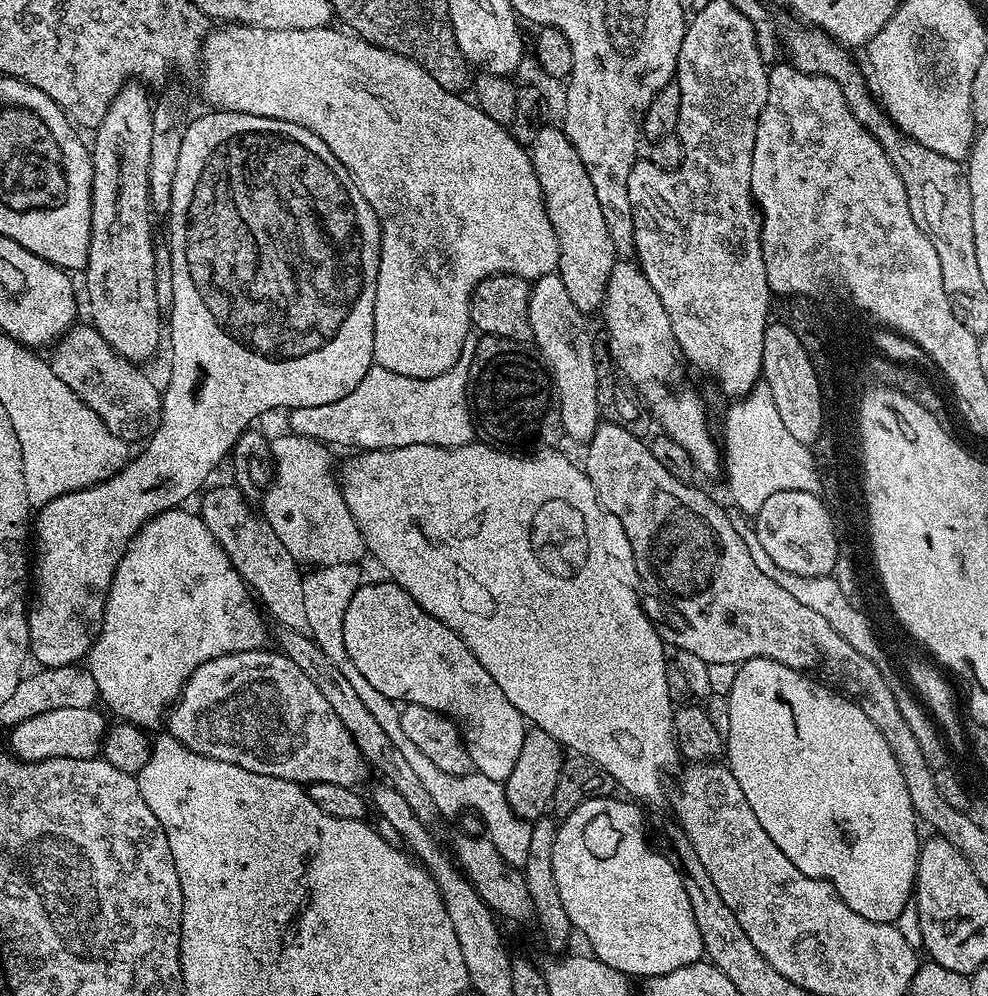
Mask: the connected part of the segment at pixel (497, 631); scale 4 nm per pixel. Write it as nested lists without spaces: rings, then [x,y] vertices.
[[[487,442],[463,444],[457,448],[443,448],[442,446],[430,446],[429,444],[398,446],[397,448],[370,448],[349,455],[352,457],[341,468],[339,465],[338,485],[341,496],[345,500],[346,506],[349,507],[350,514],[353,515],[354,522],[357,524],[357,529],[361,532],[361,536],[364,539],[364,547],[367,555],[369,557],[372,555],[392,575],[389,576],[391,583],[397,584],[402,590],[406,590],[406,594],[410,594],[410,598],[414,598],[414,602],[418,602],[418,606],[422,606],[422,610],[426,610],[426,614],[430,614],[434,618],[438,618],[438,622],[450,626],[450,630],[454,630],[454,634],[458,634],[458,638],[462,638],[462,642],[466,642],[466,646],[470,646],[474,658],[478,658],[478,662],[482,662],[482,666],[486,666],[486,670],[490,673],[490,678],[494,678],[494,682],[498,682],[498,687],[502,689],[502,694],[506,694],[506,698],[510,698],[511,704],[524,715],[525,721],[532,728],[540,728],[546,734],[550,735],[551,738],[556,739],[562,749],[577,756],[590,758],[590,762],[602,766],[602,770],[606,770],[606,774],[612,776],[615,787],[617,789],[625,788],[629,792],[627,795],[633,801],[641,802],[640,800],[645,800],[648,804],[656,804],[664,796],[664,775],[675,766],[676,760],[678,761],[676,731],[674,730],[674,722],[672,721],[674,705],[666,686],[666,672],[670,663],[669,657],[664,657],[666,645],[660,638],[660,628],[653,624],[652,619],[644,613],[642,592],[638,587],[640,584],[640,575],[634,562],[634,550],[630,550],[630,538],[626,538],[626,530],[622,530],[622,522],[618,522],[618,518],[614,518],[614,514],[610,514],[600,505],[598,494],[594,490],[594,486],[584,472],[583,467],[577,461],[575,464],[570,457],[563,456],[560,452],[552,451],[556,450],[541,451],[544,452],[541,456],[520,456],[524,454],[517,454],[515,451],[505,450]]]

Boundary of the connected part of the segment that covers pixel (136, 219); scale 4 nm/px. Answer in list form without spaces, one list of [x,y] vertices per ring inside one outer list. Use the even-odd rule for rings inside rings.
[[[129,82],[114,94],[114,100],[110,102],[110,108],[106,110],[106,118],[102,118],[100,125],[95,128],[94,136],[96,141],[91,141],[90,155],[92,157],[92,225],[90,226],[90,254],[88,255],[88,265],[82,269],[84,276],[84,288],[88,291],[88,312],[92,315],[90,319],[91,327],[106,338],[106,342],[122,358],[132,361],[133,364],[140,366],[156,352],[156,347],[162,344],[162,317],[158,314],[158,302],[154,295],[154,250],[152,245],[152,220],[148,206],[148,175],[150,174],[150,126],[152,125],[152,105],[153,97],[148,97],[149,89],[140,82]]]

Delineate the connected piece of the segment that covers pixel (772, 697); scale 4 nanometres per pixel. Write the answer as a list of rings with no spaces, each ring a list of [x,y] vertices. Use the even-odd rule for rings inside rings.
[[[753,658],[745,660],[735,669],[736,677],[728,688],[728,732],[726,728],[726,765],[742,786],[742,791],[750,802],[750,810],[754,810],[758,822],[762,822],[762,830],[770,834],[774,846],[802,870],[802,874],[815,880],[828,880],[834,890],[842,898],[842,902],[862,918],[870,922],[891,924],[899,918],[904,908],[909,907],[916,887],[916,866],[922,845],[922,835],[916,829],[918,817],[914,806],[910,802],[910,794],[906,791],[906,782],[902,782],[902,770],[898,770],[898,762],[894,762],[894,754],[890,754],[890,746],[886,738],[862,714],[862,710],[849,697],[841,694],[837,689],[805,674],[794,670],[790,666],[782,666],[782,662],[774,662],[770,658]]]

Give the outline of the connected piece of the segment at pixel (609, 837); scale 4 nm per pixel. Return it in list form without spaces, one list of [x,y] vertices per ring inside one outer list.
[[[599,796],[587,800],[559,821],[553,866],[562,905],[573,929],[588,939],[591,955],[607,966],[631,978],[670,974],[670,970],[690,966],[702,959],[702,934],[698,934],[698,922],[694,922],[694,910],[690,910],[690,898],[686,898],[686,886],[679,868],[663,851],[655,852],[648,845],[644,837],[644,816],[636,809],[639,807],[627,799],[616,799]]]

